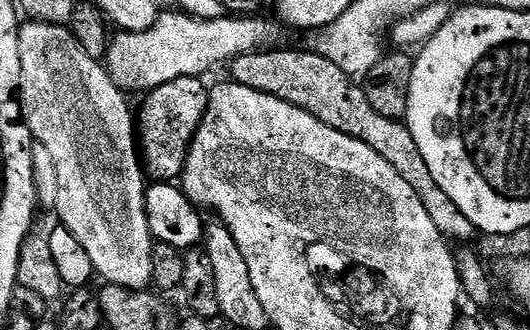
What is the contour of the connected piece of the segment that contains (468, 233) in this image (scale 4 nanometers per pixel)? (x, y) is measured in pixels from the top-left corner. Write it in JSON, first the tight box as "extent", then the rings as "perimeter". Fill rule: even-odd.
{"extent":[229,49,477,244],"perimeter":[[[283,49],[257,50],[254,54],[242,54],[231,59],[229,63],[230,81],[241,84],[245,88],[253,88],[257,92],[265,92],[269,96],[277,96],[281,100],[309,112],[309,116],[317,116],[317,120],[321,120],[321,124],[329,124],[329,128],[337,128],[337,132],[345,132],[345,136],[360,138],[362,142],[369,144],[369,148],[373,148],[373,152],[377,152],[377,156],[385,156],[385,160],[389,160],[389,164],[393,164],[393,168],[397,168],[397,173],[409,183],[413,192],[417,192],[417,196],[421,196],[421,204],[425,204],[425,212],[429,212],[433,224],[437,224],[437,232],[441,232],[443,237],[452,243],[471,244],[471,241],[477,238],[475,226],[455,207],[453,200],[449,200],[449,196],[445,196],[445,192],[441,192],[441,188],[433,180],[433,176],[427,170],[425,156],[421,156],[421,152],[417,148],[417,140],[413,140],[411,129],[402,121],[394,122],[373,112],[369,100],[365,100],[362,85],[356,84],[348,74],[341,72],[341,68],[337,68],[337,64],[333,64],[333,60],[316,54],[310,49],[307,49],[308,51]]]}

